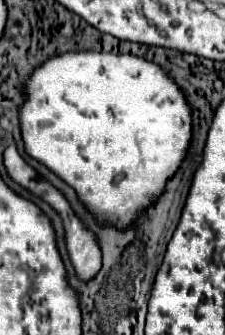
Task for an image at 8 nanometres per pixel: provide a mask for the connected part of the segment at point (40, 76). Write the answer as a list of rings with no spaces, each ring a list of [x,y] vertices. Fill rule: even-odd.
[[[97,51],[63,53],[31,75],[27,91],[31,95],[27,95],[21,111],[21,133],[27,153],[67,181],[87,209],[115,227],[133,223],[135,213],[147,209],[153,197],[163,193],[167,179],[173,177],[185,157],[191,139],[191,109],[175,81],[151,61]]]

